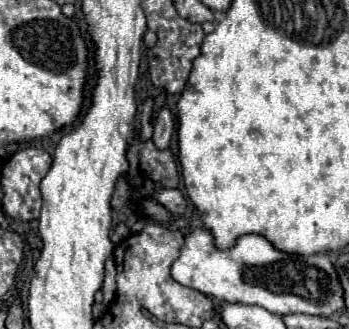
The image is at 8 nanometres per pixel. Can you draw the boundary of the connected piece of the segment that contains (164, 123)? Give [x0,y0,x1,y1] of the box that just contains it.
[153,104,173,148]

